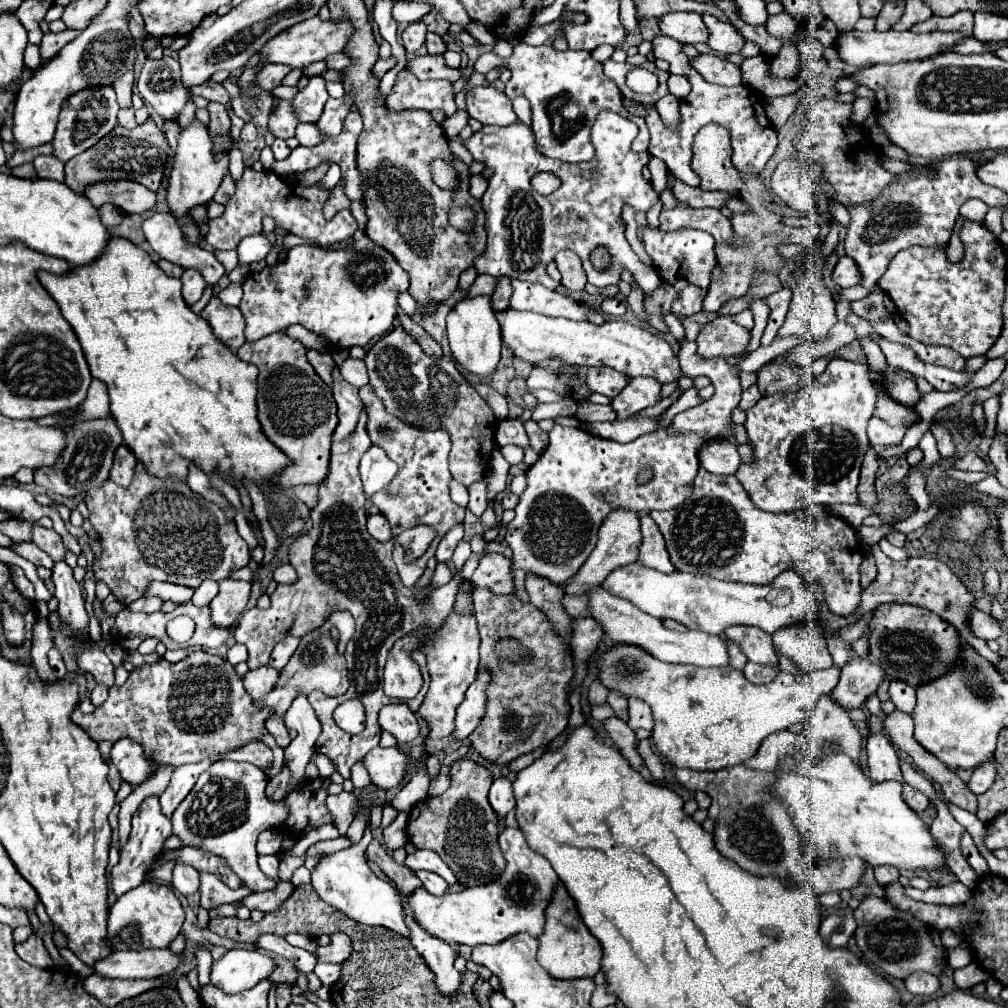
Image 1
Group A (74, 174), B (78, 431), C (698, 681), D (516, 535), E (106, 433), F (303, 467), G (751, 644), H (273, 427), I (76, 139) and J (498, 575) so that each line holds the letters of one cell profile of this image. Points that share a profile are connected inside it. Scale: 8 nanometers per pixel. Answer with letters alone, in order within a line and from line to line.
A
B E
C
D
F H
G
I
J

